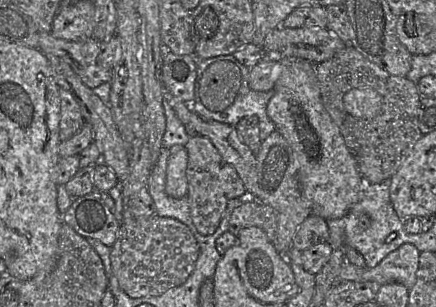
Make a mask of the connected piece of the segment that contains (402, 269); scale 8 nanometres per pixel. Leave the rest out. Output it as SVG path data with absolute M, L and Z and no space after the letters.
M403 244L388 254L374 268L358 267L351 263L342 264L339 281L377 282L380 285L399 283L410 290L416 282L420 251L411 244Z

